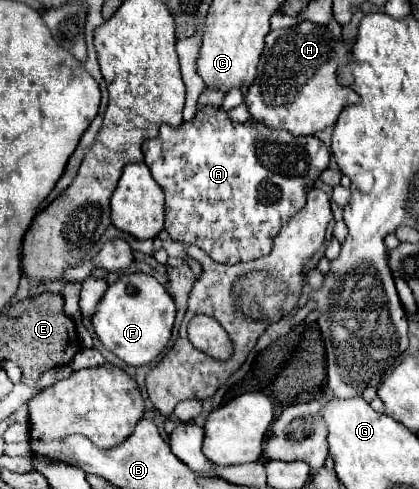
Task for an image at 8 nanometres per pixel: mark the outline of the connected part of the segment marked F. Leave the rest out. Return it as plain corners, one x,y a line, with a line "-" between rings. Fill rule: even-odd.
134,273
134,275
122,275
114,285
106,289
100,307
96,309
96,317
92,317
92,327
96,337
104,343
104,347
110,349
126,365
150,365
162,353
162,349
168,345
172,337
174,315
176,315
176,307
170,293
164,289
164,285
160,285
150,275

